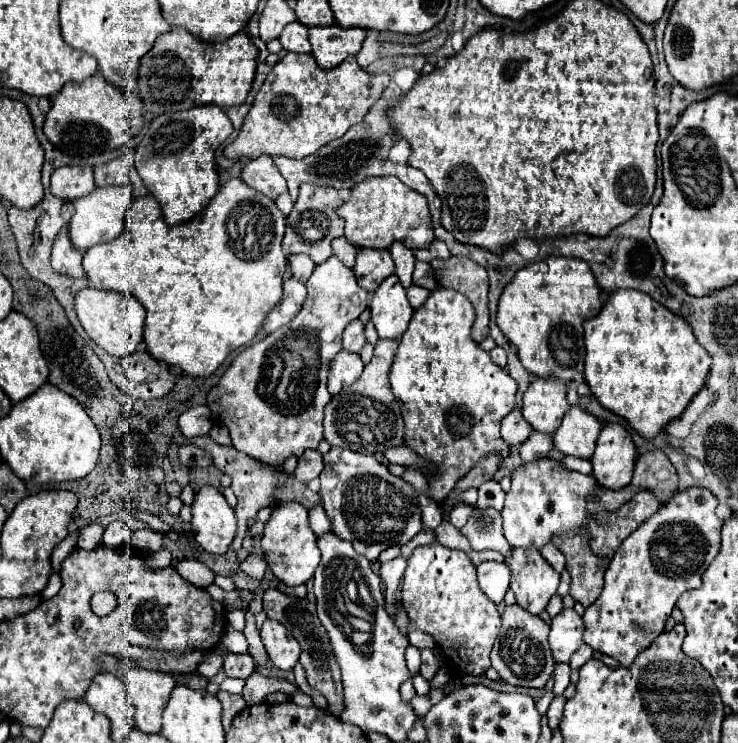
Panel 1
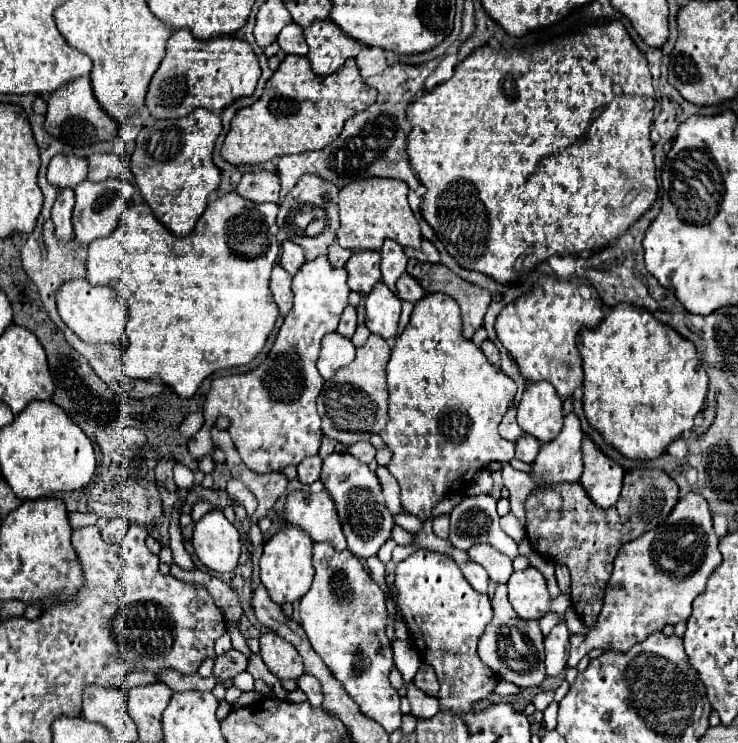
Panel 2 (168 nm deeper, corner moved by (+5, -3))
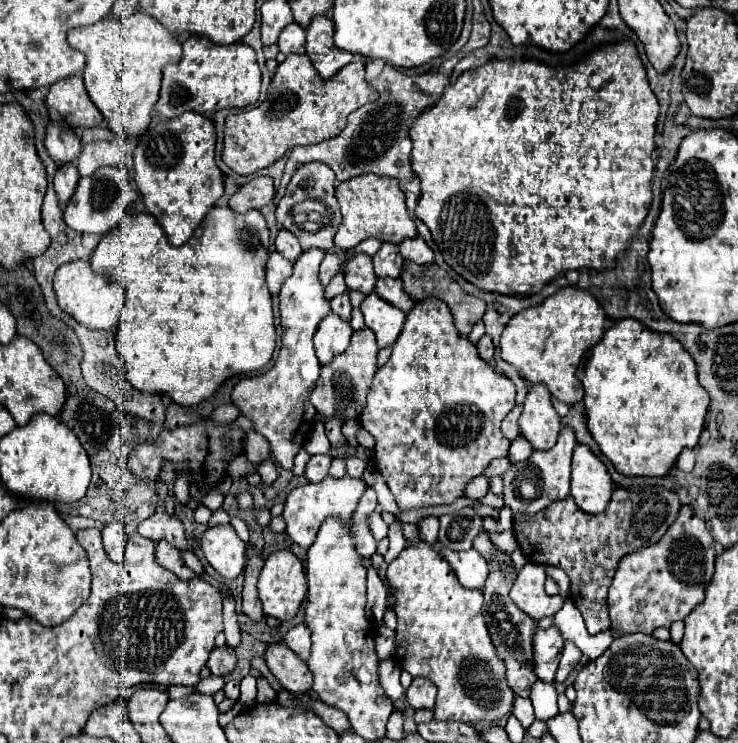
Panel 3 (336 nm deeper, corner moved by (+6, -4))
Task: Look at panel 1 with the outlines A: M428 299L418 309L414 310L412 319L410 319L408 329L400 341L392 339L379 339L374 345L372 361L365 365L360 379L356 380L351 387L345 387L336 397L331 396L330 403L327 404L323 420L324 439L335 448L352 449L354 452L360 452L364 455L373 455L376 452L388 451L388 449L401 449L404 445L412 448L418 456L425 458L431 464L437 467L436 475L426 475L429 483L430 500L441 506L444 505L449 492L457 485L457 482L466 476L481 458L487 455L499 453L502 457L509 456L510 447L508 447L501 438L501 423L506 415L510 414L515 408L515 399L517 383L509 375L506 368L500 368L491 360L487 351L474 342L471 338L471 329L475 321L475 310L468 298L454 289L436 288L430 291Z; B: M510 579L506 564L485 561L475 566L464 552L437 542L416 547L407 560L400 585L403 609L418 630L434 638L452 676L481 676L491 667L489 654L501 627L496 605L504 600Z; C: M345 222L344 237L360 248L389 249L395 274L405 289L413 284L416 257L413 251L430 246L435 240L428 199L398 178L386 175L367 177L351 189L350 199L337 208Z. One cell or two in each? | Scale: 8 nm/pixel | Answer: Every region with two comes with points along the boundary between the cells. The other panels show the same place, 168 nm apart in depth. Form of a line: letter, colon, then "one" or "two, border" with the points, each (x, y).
A: two, border (399, 341), (389, 369), (388, 379), (393, 395), (403, 415), (405, 444)
B: two, border (477, 566), (477, 584), (481, 591), (496, 604)
C: two, border (389, 249), (396, 241), (399, 241), (413, 250)

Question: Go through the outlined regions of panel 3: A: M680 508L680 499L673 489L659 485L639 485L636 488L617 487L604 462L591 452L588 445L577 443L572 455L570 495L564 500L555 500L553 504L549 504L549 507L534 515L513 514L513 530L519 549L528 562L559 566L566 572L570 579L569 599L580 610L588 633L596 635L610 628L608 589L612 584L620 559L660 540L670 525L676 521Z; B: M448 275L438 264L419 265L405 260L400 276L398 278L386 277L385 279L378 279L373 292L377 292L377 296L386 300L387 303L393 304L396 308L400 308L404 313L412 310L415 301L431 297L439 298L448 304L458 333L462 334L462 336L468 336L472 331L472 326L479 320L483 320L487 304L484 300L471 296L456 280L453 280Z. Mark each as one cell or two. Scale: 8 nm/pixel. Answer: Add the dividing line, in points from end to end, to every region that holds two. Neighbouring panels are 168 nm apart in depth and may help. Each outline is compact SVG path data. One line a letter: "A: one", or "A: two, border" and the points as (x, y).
A: two, border (616, 486), (605, 510), (599, 513), (590, 514), (584, 511), (570, 494)
B: two, border (399, 277), (405, 291), (415, 300)

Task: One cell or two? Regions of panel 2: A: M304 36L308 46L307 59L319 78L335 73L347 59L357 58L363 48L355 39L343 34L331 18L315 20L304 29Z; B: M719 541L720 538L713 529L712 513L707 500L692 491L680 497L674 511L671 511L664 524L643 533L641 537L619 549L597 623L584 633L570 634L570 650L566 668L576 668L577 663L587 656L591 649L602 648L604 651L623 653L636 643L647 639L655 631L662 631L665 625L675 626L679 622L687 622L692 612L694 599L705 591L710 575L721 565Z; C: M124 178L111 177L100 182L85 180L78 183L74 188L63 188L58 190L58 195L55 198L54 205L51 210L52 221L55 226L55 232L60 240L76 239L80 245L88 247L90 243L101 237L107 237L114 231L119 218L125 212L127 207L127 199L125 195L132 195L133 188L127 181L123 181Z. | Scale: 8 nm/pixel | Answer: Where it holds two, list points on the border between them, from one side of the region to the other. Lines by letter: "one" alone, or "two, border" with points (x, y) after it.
A: one
B: one
C: two, border (74, 188), (75, 201), (71, 211), (71, 225), (74, 237)

